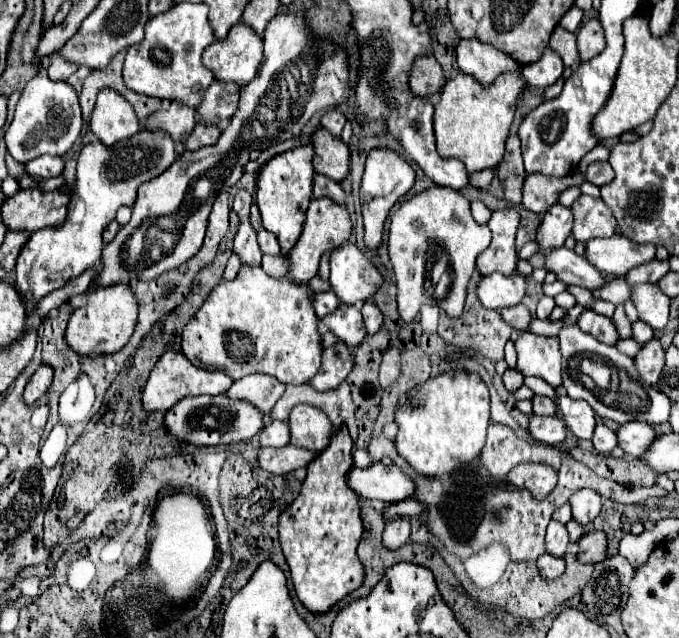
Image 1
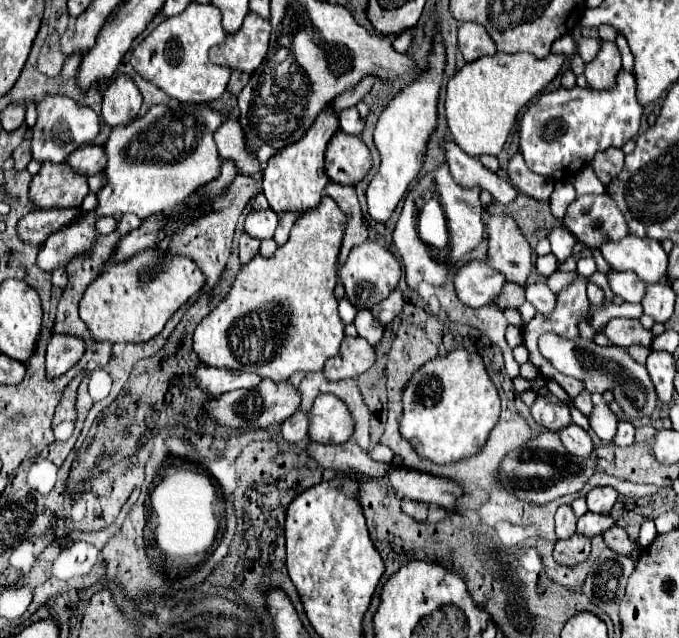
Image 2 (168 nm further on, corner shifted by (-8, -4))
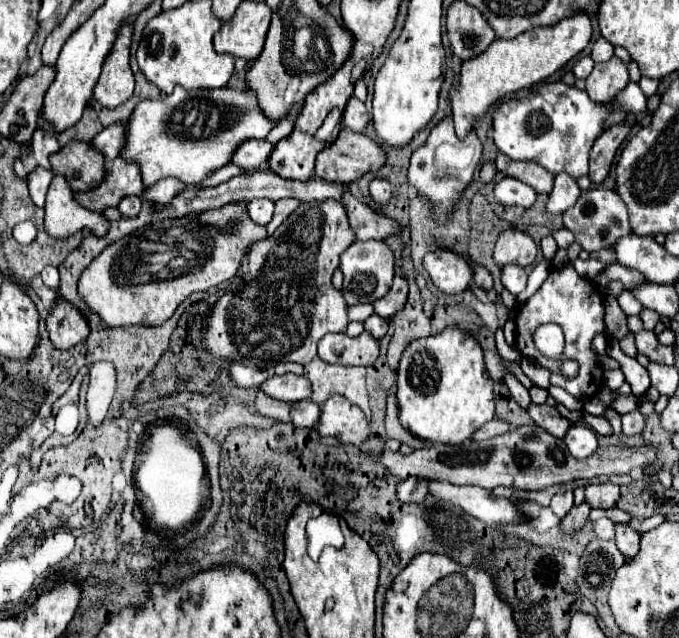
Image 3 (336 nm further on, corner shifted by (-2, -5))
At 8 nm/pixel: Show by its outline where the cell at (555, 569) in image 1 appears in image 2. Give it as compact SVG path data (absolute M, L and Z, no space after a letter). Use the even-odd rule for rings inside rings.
M570 537L568 541L556 541L554 545L554 559L558 565L574 567L584 563L590 555L590 539L588 537Z

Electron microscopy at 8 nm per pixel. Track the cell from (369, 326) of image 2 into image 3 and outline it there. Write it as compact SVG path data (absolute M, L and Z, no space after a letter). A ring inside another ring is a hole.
M372 314L372 316L364 322L364 330L368 330L370 334L374 334L376 340L380 340L380 338L386 334L386 330L388 330L388 320L382 318L382 316L378 316L378 314Z

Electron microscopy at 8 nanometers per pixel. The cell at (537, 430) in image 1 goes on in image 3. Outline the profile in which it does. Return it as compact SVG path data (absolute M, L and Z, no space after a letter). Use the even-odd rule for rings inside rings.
M574 424L566 436L564 442L570 450L570 454L574 454L574 458L588 458L596 448L598 448L598 436L592 428L582 426L582 424Z

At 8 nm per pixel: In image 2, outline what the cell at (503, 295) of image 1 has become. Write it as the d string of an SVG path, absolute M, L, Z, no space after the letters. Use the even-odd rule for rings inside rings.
M478 261L462 265L454 277L460 301L474 309L496 303L506 283L508 281L500 271L492 269L488 263L478 263Z

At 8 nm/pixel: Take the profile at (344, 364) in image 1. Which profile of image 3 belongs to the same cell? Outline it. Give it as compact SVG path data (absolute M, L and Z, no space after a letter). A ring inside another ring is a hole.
M346 332L326 334L318 342L318 356L330 364L368 366L376 362L378 354L378 340L370 332L362 332L356 338L350 338Z

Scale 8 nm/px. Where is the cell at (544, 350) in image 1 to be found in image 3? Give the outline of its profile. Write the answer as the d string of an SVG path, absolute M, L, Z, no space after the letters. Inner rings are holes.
M566 262L562 268L552 268L544 284L538 288L534 296L530 296L524 304L520 304L518 314L516 314L516 348L522 352L522 356L538 360L544 368L550 370L550 384L564 388L568 394L576 398L592 398L602 386L604 386L604 376L602 376L602 366L596 358L596 352L592 348L592 340L598 334L606 332L604 326L604 298L602 292L598 290L598 284L590 278L582 278L576 274L572 262ZM546 322L556 322L564 330L565 348L563 359L573 359L580 364L580 372L574 380L566 380L560 376L559 362L546 358L536 346L534 346L534 332L540 324Z

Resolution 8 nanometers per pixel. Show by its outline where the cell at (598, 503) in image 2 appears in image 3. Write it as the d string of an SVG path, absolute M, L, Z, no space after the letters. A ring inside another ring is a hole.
M612 482L586 486L586 502L590 502L592 508L614 508L618 500L620 500L620 486Z

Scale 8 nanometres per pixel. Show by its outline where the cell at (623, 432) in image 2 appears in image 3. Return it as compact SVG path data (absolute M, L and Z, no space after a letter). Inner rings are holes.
M638 410L628 412L628 414L622 416L622 432L624 432L626 436L640 434L640 432L644 430L644 426L646 426L646 418L644 418Z

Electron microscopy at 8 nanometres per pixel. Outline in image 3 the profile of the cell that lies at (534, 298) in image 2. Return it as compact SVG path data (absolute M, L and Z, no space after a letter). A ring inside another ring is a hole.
M508 264L508 266L500 268L500 280L506 290L510 290L512 294L520 294L526 288L528 272L526 272L526 268L520 268L518 264L514 264L514 266Z

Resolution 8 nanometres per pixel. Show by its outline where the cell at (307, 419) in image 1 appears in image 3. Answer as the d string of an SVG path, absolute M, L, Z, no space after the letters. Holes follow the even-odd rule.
M338 394L322 404L318 430L322 436L336 436L354 446L360 446L370 436L370 424L364 412Z

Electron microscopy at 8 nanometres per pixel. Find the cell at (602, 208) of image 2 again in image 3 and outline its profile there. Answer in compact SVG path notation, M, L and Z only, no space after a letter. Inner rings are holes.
M592 188L592 190L582 192L578 202L570 210L564 212L564 226L574 234L576 242L588 252L610 248L622 236L630 234L626 204L614 190L608 190L608 188Z

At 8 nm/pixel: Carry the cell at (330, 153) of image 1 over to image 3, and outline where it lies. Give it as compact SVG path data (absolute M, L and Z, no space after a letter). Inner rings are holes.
M342 128L338 138L330 146L326 146L324 150L318 152L314 172L322 180L350 184L350 182L356 182L358 178L362 178L366 172L376 172L384 164L386 164L386 152L372 138L368 138L366 134L358 134L348 128Z

